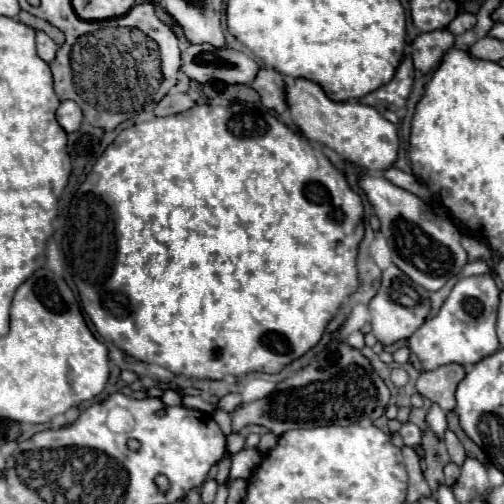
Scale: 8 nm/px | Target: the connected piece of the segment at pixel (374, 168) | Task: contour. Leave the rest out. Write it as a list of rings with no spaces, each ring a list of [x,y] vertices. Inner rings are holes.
[[[296,78],[294,86],[284,86],[284,90],[288,112],[310,142],[332,148],[344,160],[370,172],[382,172],[394,164],[400,146],[398,126],[382,118],[372,106],[360,102],[332,102],[316,82],[306,78]]]

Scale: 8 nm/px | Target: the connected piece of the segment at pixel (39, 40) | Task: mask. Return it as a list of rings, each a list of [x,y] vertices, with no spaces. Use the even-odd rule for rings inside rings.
[[[36,32],[36,50],[38,50],[38,56],[44,60],[44,62],[52,62],[56,58],[56,52],[58,52],[58,46],[54,44],[52,38],[48,38],[44,32]]]

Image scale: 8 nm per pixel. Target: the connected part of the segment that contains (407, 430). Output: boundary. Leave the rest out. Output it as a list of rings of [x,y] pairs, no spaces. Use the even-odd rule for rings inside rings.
[[[412,422],[402,424],[400,436],[404,438],[404,444],[406,444],[406,446],[418,446],[418,444],[422,442],[422,432],[420,432],[420,428],[418,428],[416,424],[412,424]]]

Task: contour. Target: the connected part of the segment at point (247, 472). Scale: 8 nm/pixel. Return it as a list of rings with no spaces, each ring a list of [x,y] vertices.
[[[244,448],[230,456],[232,456],[232,464],[230,464],[230,474],[228,474],[228,484],[232,484],[238,478],[248,480],[252,472],[258,468],[258,464],[262,462],[262,454],[252,448]]]

